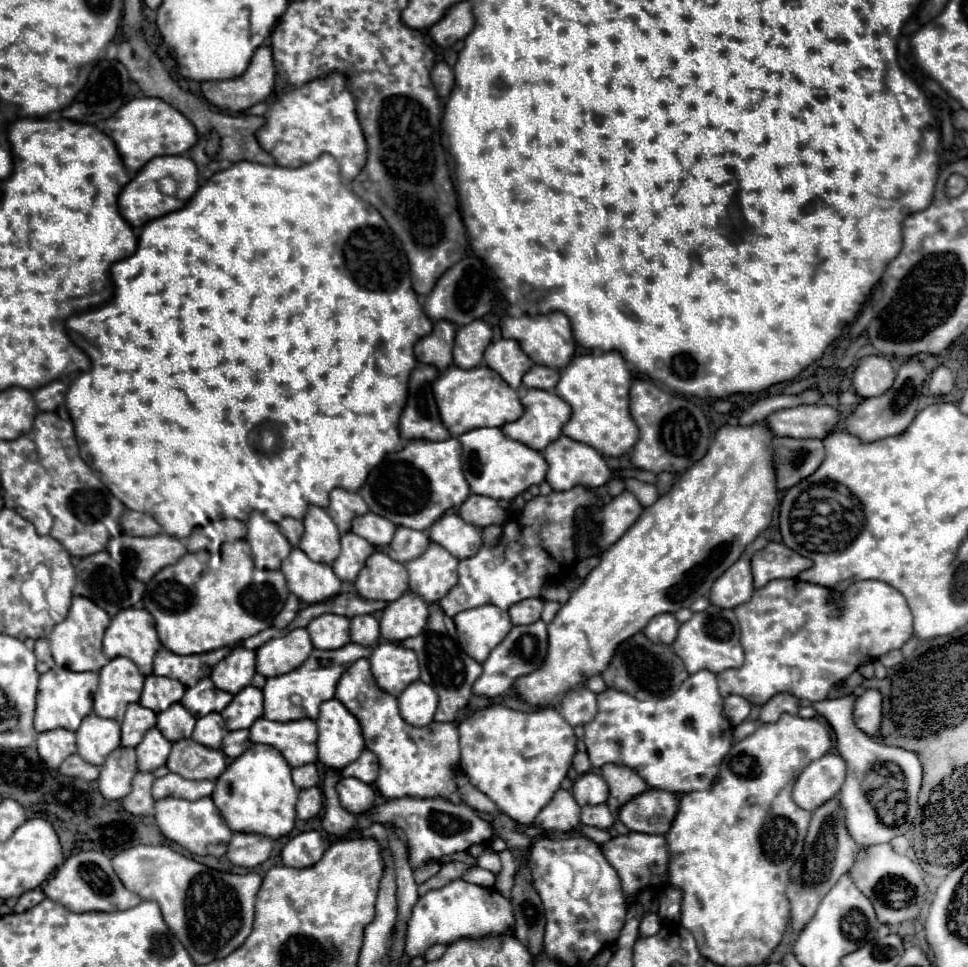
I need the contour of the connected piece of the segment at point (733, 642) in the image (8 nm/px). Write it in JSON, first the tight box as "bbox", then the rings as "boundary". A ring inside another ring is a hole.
{"bbox":[672,606,744,674],"boundary":[[[708,606],[704,612],[698,612],[688,622],[684,622],[678,630],[672,648],[674,652],[678,652],[678,656],[682,656],[682,662],[686,664],[686,670],[690,674],[698,670],[710,670],[718,674],[728,668],[740,668],[744,662],[744,652],[740,646],[740,626],[736,614],[732,610],[714,606]]]}

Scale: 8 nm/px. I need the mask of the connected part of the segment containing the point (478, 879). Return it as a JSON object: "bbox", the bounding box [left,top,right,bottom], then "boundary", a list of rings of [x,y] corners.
{"bbox":[462,868,496,888],"boundary":[[[470,868],[464,876],[462,876],[466,882],[472,882],[472,884],[478,884],[478,886],[484,886],[484,888],[492,888],[494,882],[496,882],[496,876],[484,868]]]}

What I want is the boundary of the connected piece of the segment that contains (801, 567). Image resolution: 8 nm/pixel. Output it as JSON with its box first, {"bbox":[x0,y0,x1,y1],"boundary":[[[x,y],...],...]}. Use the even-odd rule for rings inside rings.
{"bbox":[750,542,812,588],"boundary":[[[768,542],[762,550],[754,552],[750,558],[754,588],[762,588],[770,580],[778,578],[796,578],[810,566],[812,566],[810,560],[798,556],[794,550],[776,542]]]}

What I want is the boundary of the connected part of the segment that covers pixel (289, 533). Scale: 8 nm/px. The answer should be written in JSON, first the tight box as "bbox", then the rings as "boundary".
{"bbox":[278,518,302,546],"boundary":[[[284,518],[282,522],[278,522],[278,528],[290,540],[292,546],[298,544],[298,540],[302,536],[302,522],[300,520],[296,520],[296,518]]]}

